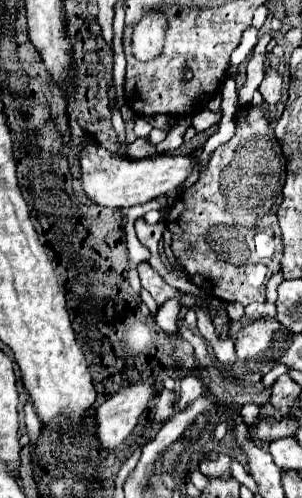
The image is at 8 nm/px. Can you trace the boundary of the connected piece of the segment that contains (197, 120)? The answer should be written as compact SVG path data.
M206 108L192 117L192 126L198 132L201 132L203 130L208 129L212 125L218 123L221 117L222 117L221 109L218 112L212 112Z

